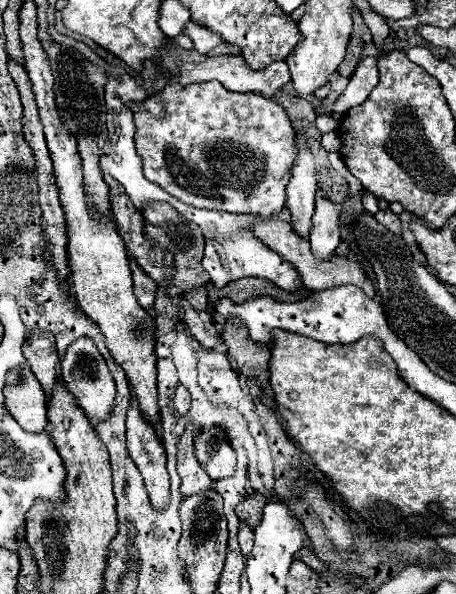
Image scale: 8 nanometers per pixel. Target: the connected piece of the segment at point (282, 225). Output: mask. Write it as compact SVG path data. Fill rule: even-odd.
M269 220L269 222L259 222L255 224L253 228L253 234L263 242L267 244L269 248L273 248L277 254L281 254L289 264L293 264L301 278L303 278L303 284L307 288L313 288L313 290L325 290L325 288L335 288L335 286L341 286L341 284L355 284L359 286L369 298L375 296L375 286L373 282L369 280L369 276L363 272L363 268L349 260L349 258L343 258L339 254L333 254L329 260L317 260L309 248L309 240L297 236L297 232L293 230L293 226L289 222L281 222L281 220Z

